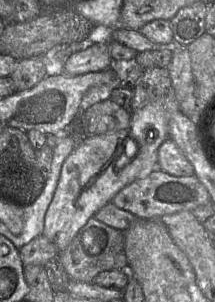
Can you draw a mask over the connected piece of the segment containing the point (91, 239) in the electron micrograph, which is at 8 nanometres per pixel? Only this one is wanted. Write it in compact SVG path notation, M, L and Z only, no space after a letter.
M91 217L79 230L70 244L58 252L58 258L70 280L79 282L91 283L103 271L128 271L124 231L108 226L96 218Z

